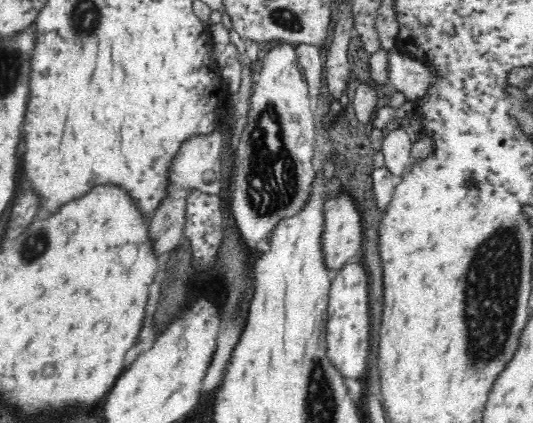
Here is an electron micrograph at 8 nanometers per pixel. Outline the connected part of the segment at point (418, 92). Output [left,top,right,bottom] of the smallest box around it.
[389,47,439,101]

